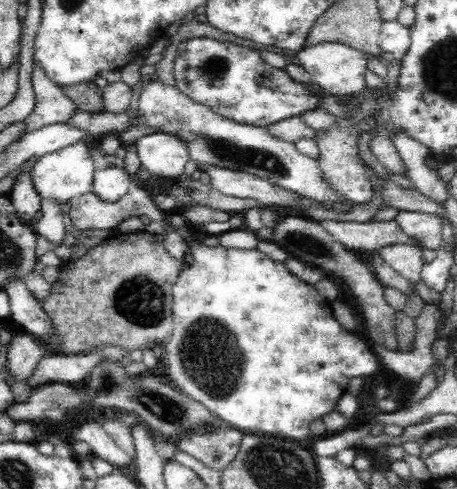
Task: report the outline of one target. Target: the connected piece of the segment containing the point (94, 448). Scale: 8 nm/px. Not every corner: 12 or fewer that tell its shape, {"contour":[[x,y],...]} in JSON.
{"contour":[[85,422],[75,434],[92,453],[125,468],[131,457],[97,422]]}

